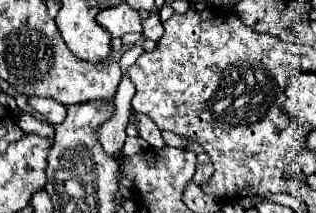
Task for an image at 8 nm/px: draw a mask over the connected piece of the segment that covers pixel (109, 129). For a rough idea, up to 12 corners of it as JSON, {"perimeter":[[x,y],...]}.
{"perimeter":[[116,111],[100,125],[100,145],[120,163],[130,117]]}

